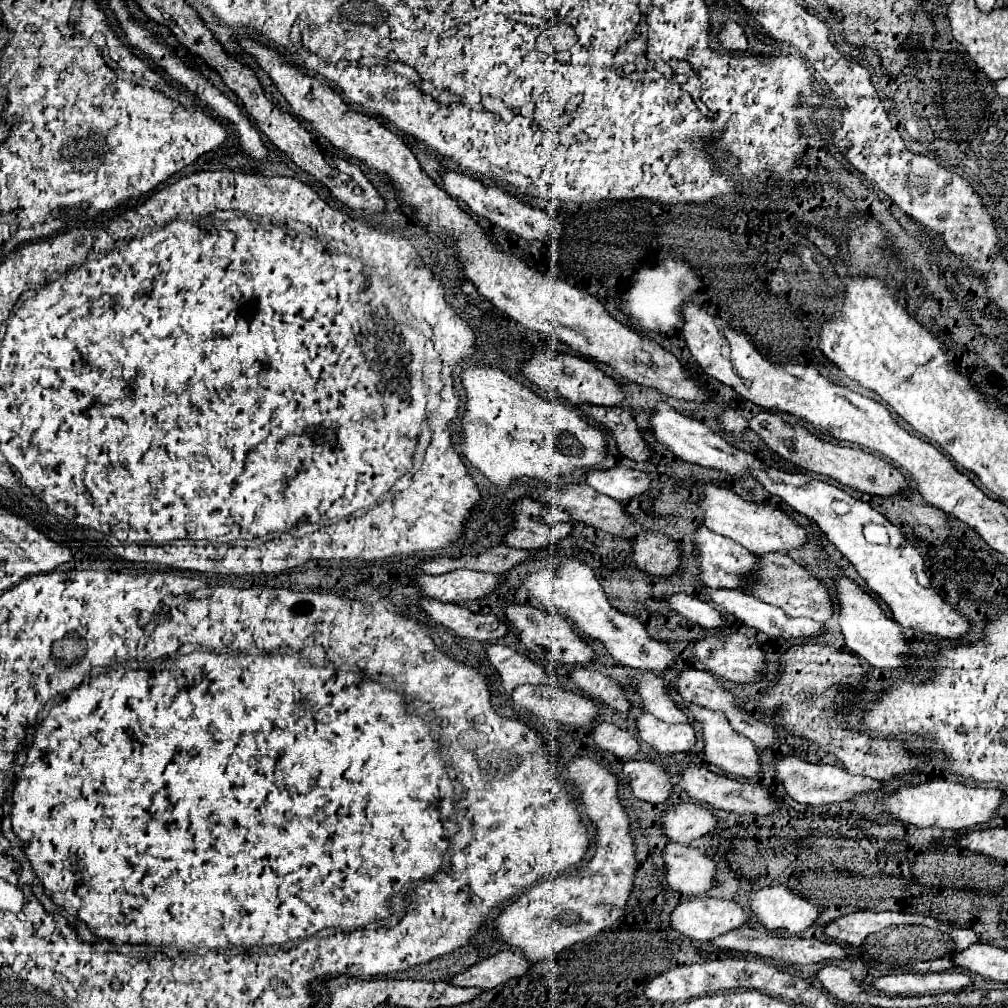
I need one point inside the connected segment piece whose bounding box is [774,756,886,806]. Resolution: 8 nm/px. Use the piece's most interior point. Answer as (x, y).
(815, 784)

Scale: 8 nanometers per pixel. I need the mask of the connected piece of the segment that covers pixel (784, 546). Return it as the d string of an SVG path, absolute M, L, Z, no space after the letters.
M700 484L700 486L702 486L702 498L698 506L704 510L704 526L708 530L718 532L720 536L726 536L742 544L746 550L750 550L756 556L762 556L768 552L786 554L788 550L794 550L806 544L806 530L800 524L796 524L780 508L772 504L746 502L740 496L736 496L726 484Z

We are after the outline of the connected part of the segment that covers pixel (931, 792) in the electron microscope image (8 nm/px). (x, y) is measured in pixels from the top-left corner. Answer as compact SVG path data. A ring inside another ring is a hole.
M932 780L920 786L902 786L894 794L886 794L886 806L896 820L912 824L916 828L942 828L942 830L972 830L996 820L996 812L1002 804L1004 792L992 786L970 786L960 782Z

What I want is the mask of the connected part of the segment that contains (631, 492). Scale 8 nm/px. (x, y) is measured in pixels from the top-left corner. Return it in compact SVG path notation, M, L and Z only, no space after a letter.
M614 466L610 470L590 470L586 472L586 484L590 484L596 492L606 494L618 502L632 500L650 490L650 474L642 470L634 470L628 466Z

